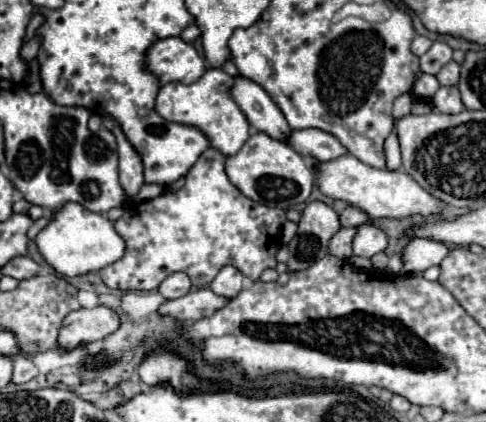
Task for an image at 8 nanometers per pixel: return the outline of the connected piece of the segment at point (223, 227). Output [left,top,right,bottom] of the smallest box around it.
[99,149,283,291]

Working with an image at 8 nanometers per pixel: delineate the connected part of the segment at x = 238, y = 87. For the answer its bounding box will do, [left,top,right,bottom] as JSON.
[231,77,293,141]

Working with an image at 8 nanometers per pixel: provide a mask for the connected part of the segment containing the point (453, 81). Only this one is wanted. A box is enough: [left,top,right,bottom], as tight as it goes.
[437,61,461,87]

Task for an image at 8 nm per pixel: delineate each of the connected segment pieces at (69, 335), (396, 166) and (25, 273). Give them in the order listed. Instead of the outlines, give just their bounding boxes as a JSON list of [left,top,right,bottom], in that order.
[[57,305,121,349],[385,133,401,171],[1,255,41,281]]

